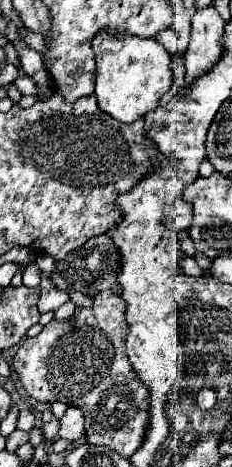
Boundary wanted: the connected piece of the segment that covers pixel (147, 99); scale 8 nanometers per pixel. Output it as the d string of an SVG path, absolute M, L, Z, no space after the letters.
M101 31L93 39L93 51L97 57L97 87L95 97L99 109L121 123L133 123L155 111L161 97L171 87L171 55L155 41L141 39L129 33L105 33Z

